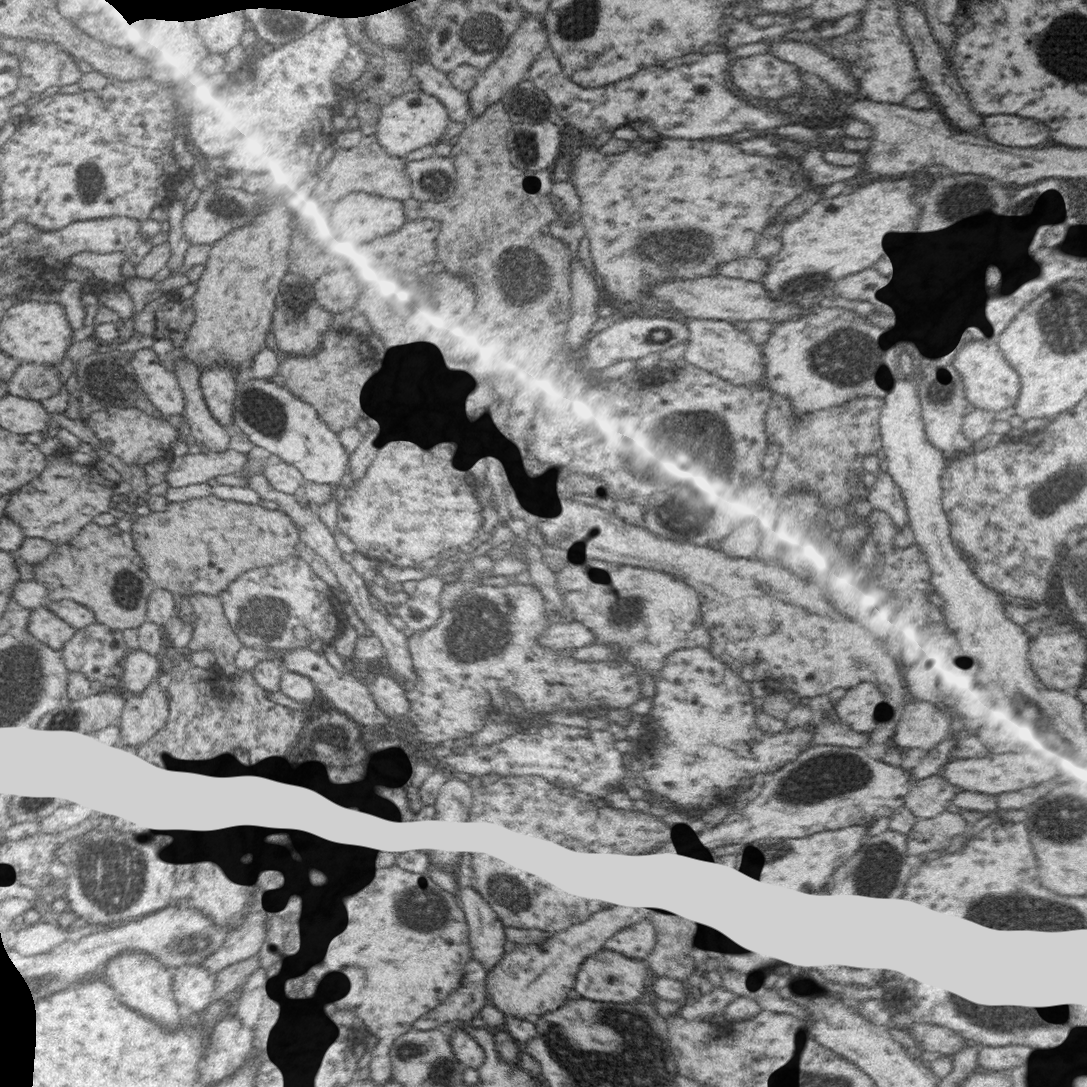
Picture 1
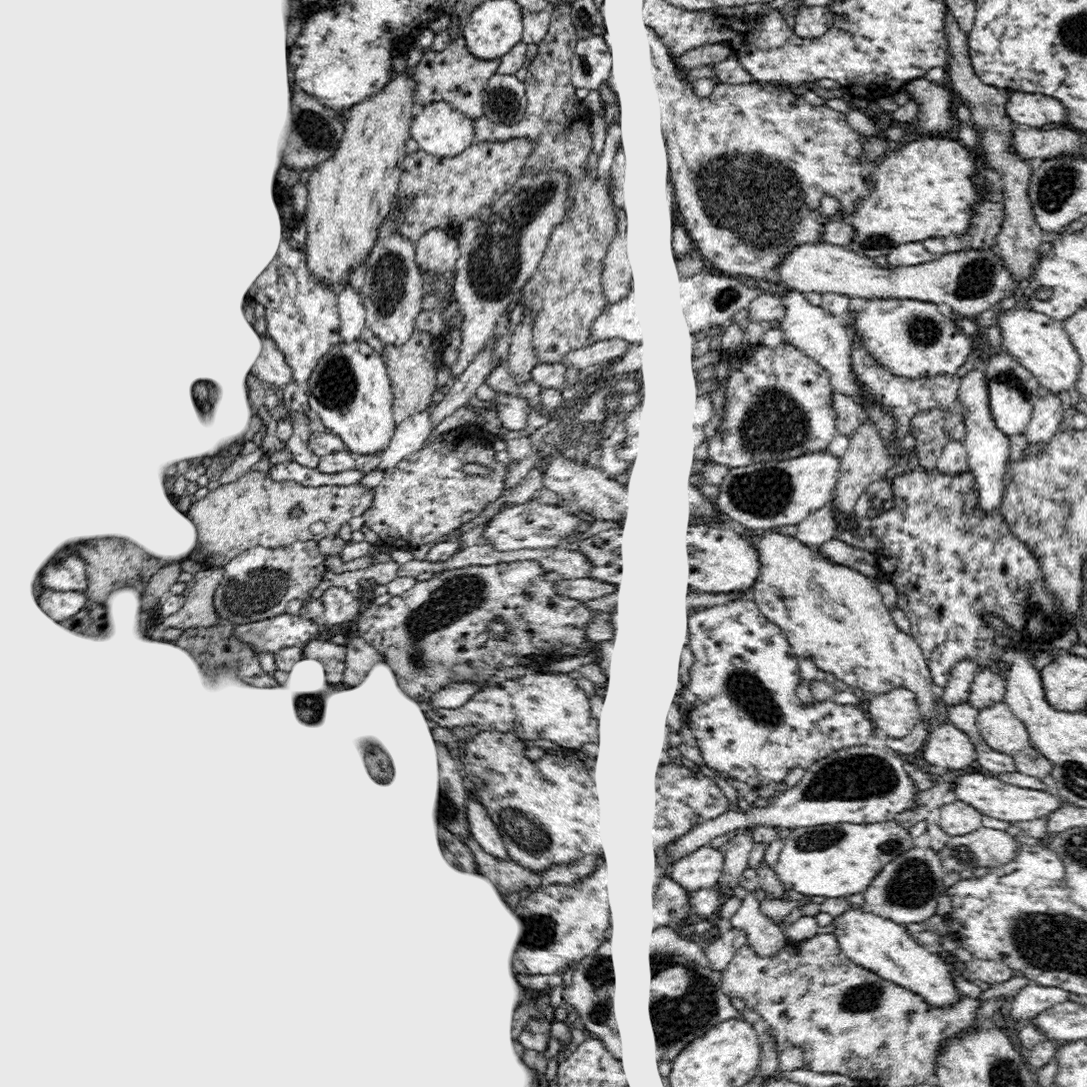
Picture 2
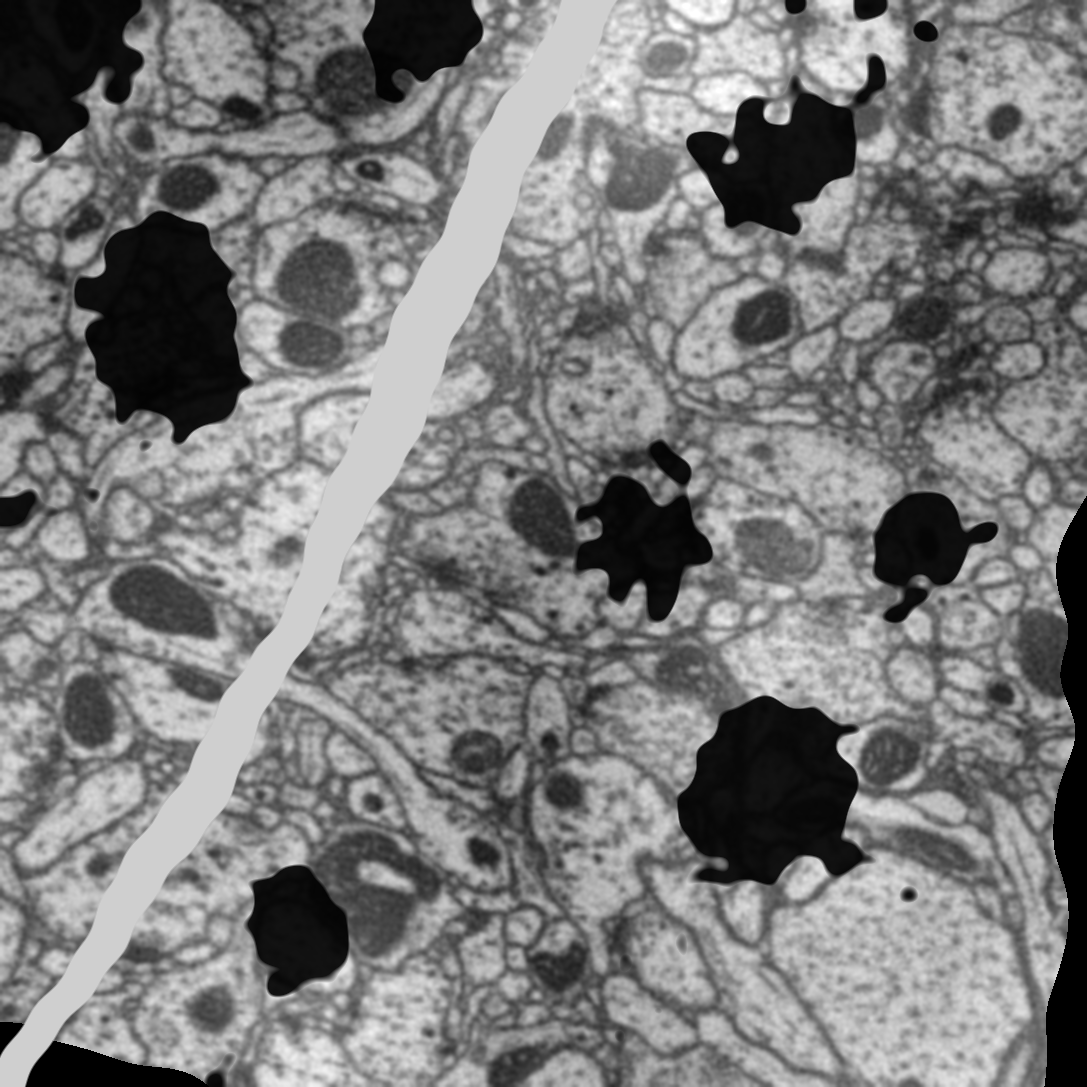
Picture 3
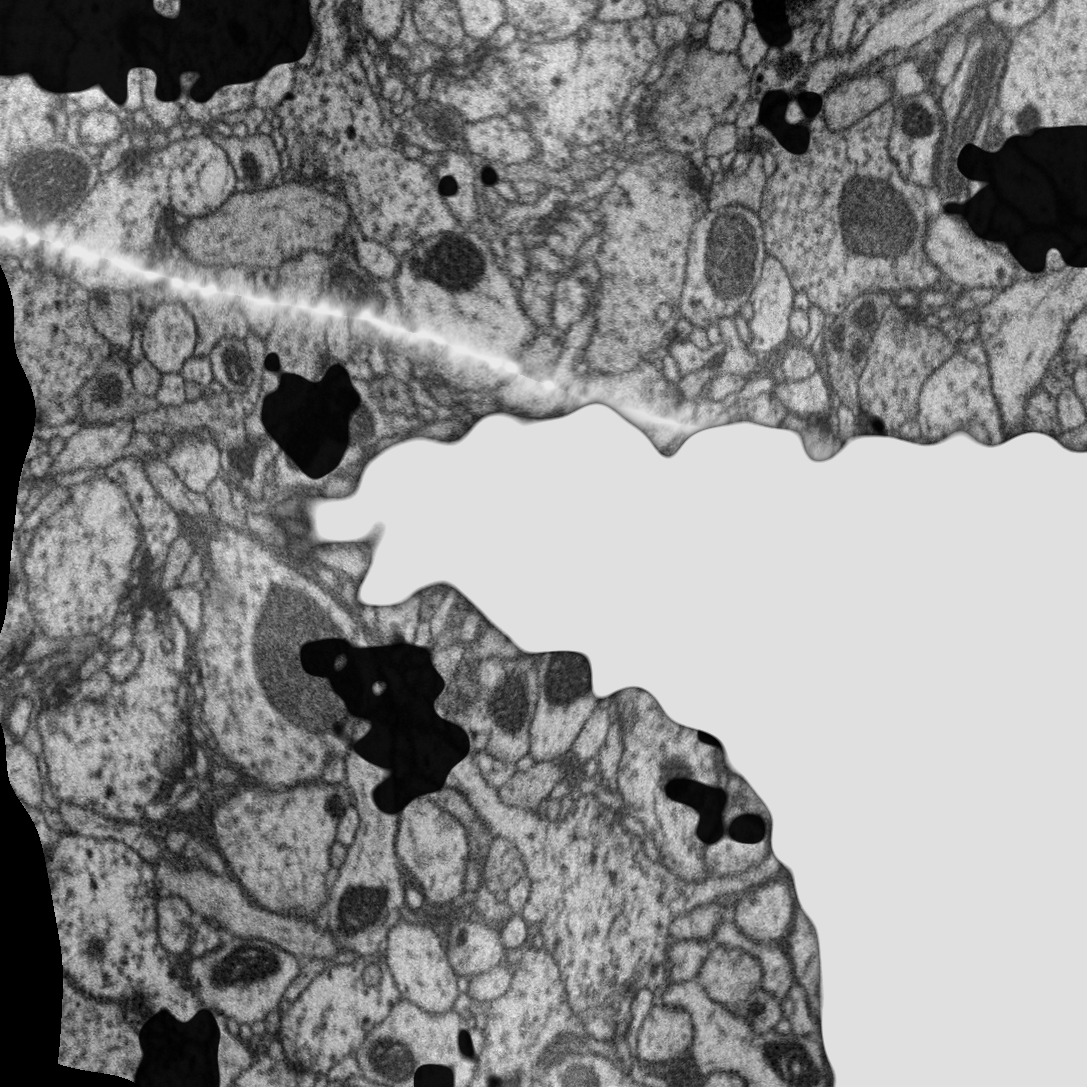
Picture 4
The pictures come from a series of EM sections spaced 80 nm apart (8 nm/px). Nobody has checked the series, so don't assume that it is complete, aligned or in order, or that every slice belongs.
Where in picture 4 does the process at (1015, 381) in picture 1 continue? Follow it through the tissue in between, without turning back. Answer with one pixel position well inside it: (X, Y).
(416, 957)

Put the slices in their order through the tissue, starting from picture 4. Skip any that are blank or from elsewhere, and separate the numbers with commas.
4, 2, 3, 1

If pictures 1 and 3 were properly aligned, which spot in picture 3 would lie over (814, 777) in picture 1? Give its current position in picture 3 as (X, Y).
(167, 596)

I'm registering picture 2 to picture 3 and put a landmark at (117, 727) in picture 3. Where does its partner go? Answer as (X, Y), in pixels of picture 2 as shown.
(881, 888)

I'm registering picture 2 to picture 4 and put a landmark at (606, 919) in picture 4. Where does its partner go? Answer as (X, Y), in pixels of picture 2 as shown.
(962, 591)

